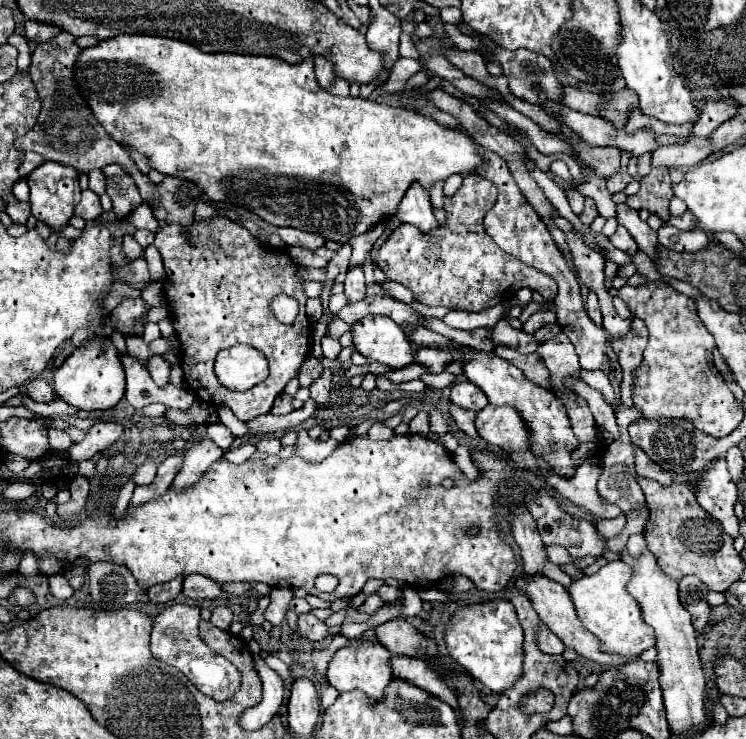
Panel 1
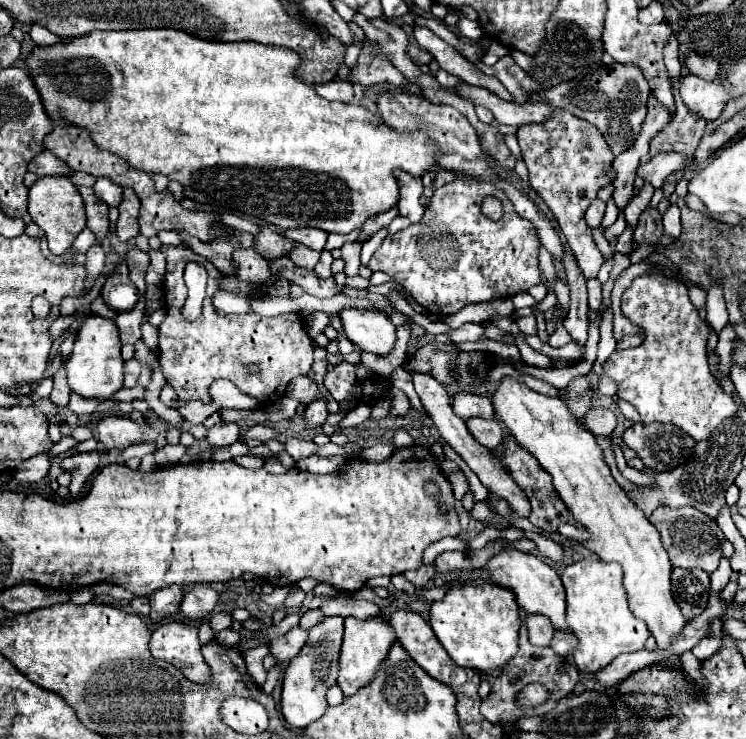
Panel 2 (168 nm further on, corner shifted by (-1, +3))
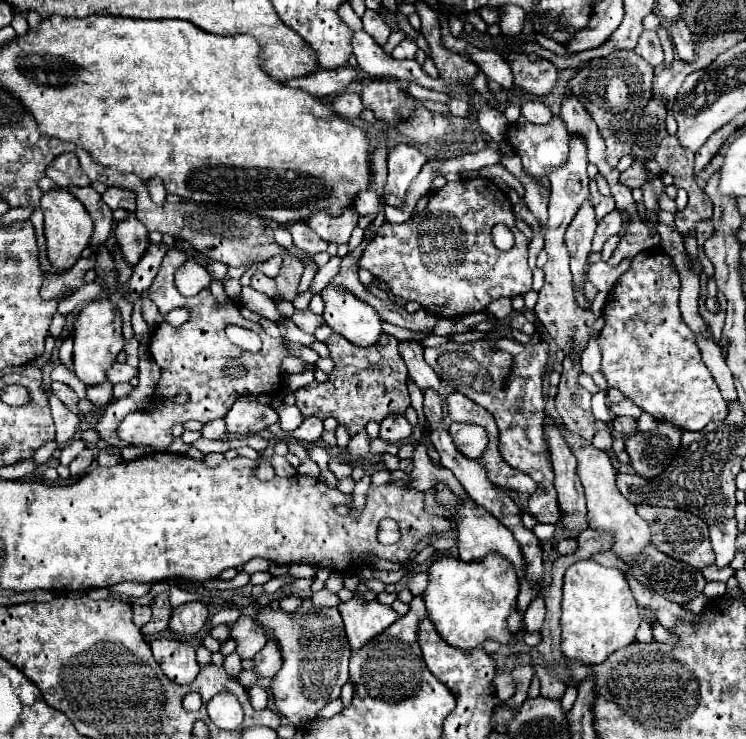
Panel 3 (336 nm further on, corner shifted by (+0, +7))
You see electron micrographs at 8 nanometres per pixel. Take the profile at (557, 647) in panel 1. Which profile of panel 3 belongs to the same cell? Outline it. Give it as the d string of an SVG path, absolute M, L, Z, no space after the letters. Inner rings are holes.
M536 597L528 609L526 609L526 617L524 617L524 623L526 623L526 631L540 631L542 623L544 623L544 599L542 597Z

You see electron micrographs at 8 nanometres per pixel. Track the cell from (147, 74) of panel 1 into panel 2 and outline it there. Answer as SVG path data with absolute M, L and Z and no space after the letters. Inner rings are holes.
M143 29L143 31L91 31L89 35L75 37L69 43L37 47L27 59L27 71L33 77L37 91L43 99L45 111L49 113L53 123L57 123L63 117L67 123L87 129L91 133L93 143L99 149L117 153L119 157L129 161L129 165L135 169L143 169L147 173L163 173L169 179L179 181L185 189L185 197L203 205L221 207L223 211L231 211L233 207L235 211L243 215L253 215L271 225L277 225L283 231L291 227L317 227L327 233L345 235L355 229L361 229L361 225L369 217L385 213L399 201L399 183L393 175L395 169L407 171L413 177L423 177L427 171L439 165L441 149L423 131L399 133L391 129L385 121L381 121L379 115L375 115L367 107L339 103L339 101L331 103L319 97L311 85L303 83L297 77L299 63L301 63L301 57L287 47L273 47L273 45L261 45L261 43L249 43L249 41L207 43L203 39L191 37L175 29Z

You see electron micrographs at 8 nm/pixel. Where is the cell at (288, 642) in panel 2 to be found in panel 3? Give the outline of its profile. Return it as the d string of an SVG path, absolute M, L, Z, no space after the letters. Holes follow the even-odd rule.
M270 639L266 643L266 647L254 657L254 673L258 675L258 679L262 677L274 677L278 673L278 669L282 667L282 657L280 657L280 647L274 639Z

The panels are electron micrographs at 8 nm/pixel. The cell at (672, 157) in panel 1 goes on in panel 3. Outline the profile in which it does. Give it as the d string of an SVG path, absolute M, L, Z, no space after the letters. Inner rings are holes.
M636 161L624 173L620 173L618 181L622 185L626 185L628 189L636 189L636 187L642 187L648 181L648 175L646 175L646 169Z

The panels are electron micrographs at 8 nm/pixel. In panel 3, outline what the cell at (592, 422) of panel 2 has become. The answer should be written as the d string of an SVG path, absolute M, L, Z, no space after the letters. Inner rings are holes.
M618 417L618 419L614 419L612 425L622 435L632 435L632 433L638 431L638 419L634 419L634 417Z

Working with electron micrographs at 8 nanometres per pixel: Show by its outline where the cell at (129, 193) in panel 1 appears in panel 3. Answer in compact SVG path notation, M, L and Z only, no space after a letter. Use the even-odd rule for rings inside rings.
M134 213L128 215L128 221L118 223L116 227L116 241L120 245L120 251L124 255L124 261L128 265L136 265L140 257L146 253L150 239L148 239L148 229L136 219Z

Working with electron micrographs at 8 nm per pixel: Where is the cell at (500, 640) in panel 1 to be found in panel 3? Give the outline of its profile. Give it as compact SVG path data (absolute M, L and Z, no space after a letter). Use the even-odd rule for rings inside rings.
M490 553L486 561L458 561L454 555L438 557L428 567L428 587L422 593L422 599L428 609L428 617L436 625L440 637L456 649L468 651L482 647L486 639L496 639L500 643L508 643L512 637L506 625L508 615L516 609L518 597L518 575L514 573L514 565L496 553Z

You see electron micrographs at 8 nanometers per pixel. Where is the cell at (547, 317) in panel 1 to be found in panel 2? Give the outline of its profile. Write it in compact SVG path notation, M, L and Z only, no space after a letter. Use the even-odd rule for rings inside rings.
M533 315L517 317L517 325L519 325L521 333L525 333L525 335L537 335L537 321L535 321Z

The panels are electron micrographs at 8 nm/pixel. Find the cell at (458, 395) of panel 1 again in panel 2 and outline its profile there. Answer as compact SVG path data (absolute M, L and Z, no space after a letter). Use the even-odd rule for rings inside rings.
M461 391L453 395L453 409L463 421L467 421L469 417L485 417L485 419L495 417L489 397L469 393L469 391Z

